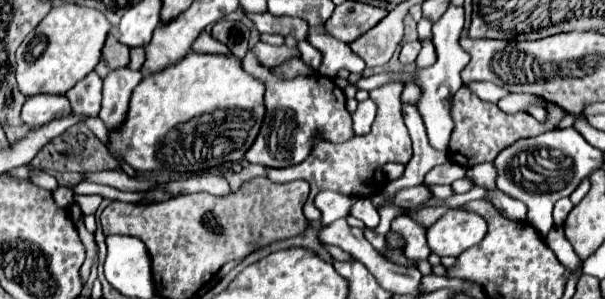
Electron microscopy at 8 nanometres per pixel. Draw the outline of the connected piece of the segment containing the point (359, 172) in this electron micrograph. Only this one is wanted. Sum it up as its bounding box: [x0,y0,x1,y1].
[268,83,412,219]

